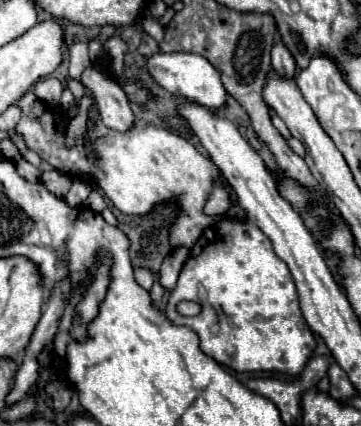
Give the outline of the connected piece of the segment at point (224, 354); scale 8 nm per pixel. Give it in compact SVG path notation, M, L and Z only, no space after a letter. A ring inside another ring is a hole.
M224 216L202 232L168 298L166 316L176 326L192 328L200 336L204 354L218 358L220 366L234 372L262 370L300 376L316 348L314 334L298 308L298 294L288 266L276 258L268 236L240 218ZM178 300L198 302L202 306L200 316L180 316L176 312Z

